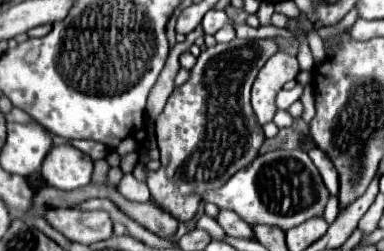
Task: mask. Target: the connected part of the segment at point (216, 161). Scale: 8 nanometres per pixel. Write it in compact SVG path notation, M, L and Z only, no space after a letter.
M234 39L230 43L218 43L200 53L196 65L190 69L190 77L184 85L176 87L164 107L164 111L156 119L156 139L160 149L162 167L156 173L146 177L150 195L156 203L160 203L168 213L172 213L180 221L190 221L200 203L186 203L200 199L202 191L210 191L220 187L234 175L238 169L246 167L256 155L264 141L264 131L256 121L256 115L250 107L250 89L260 71L260 67L278 51L278 43L274 39Z

